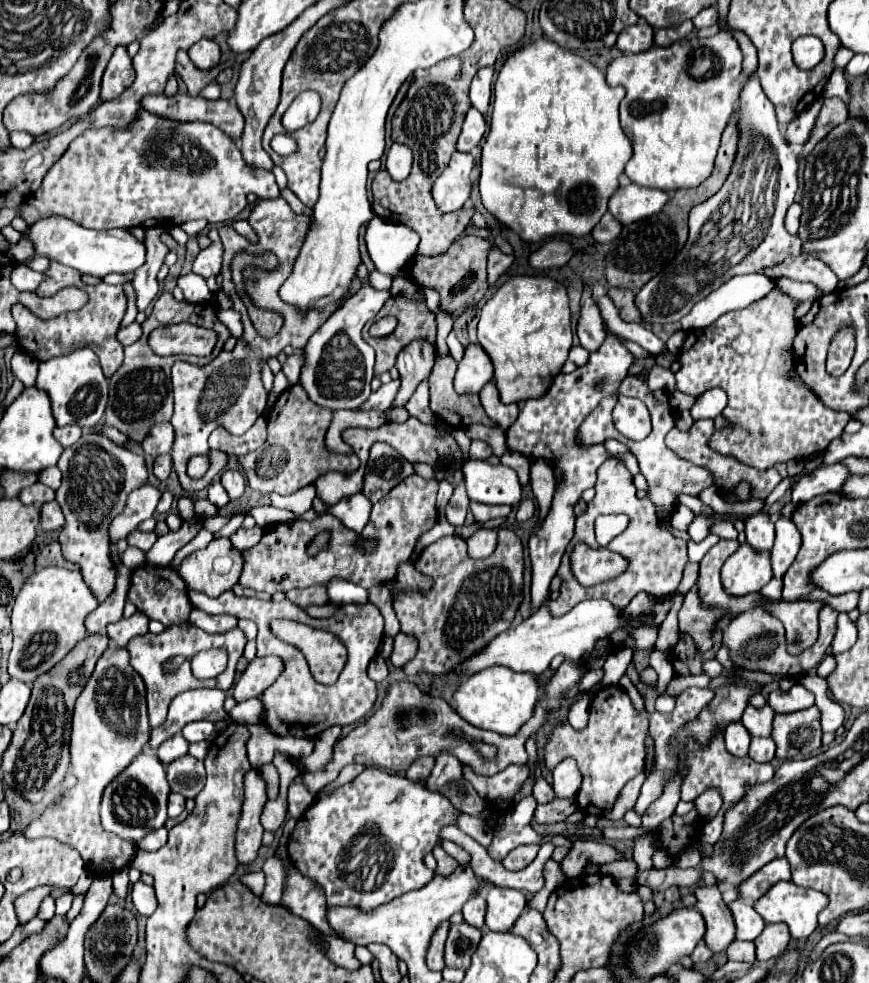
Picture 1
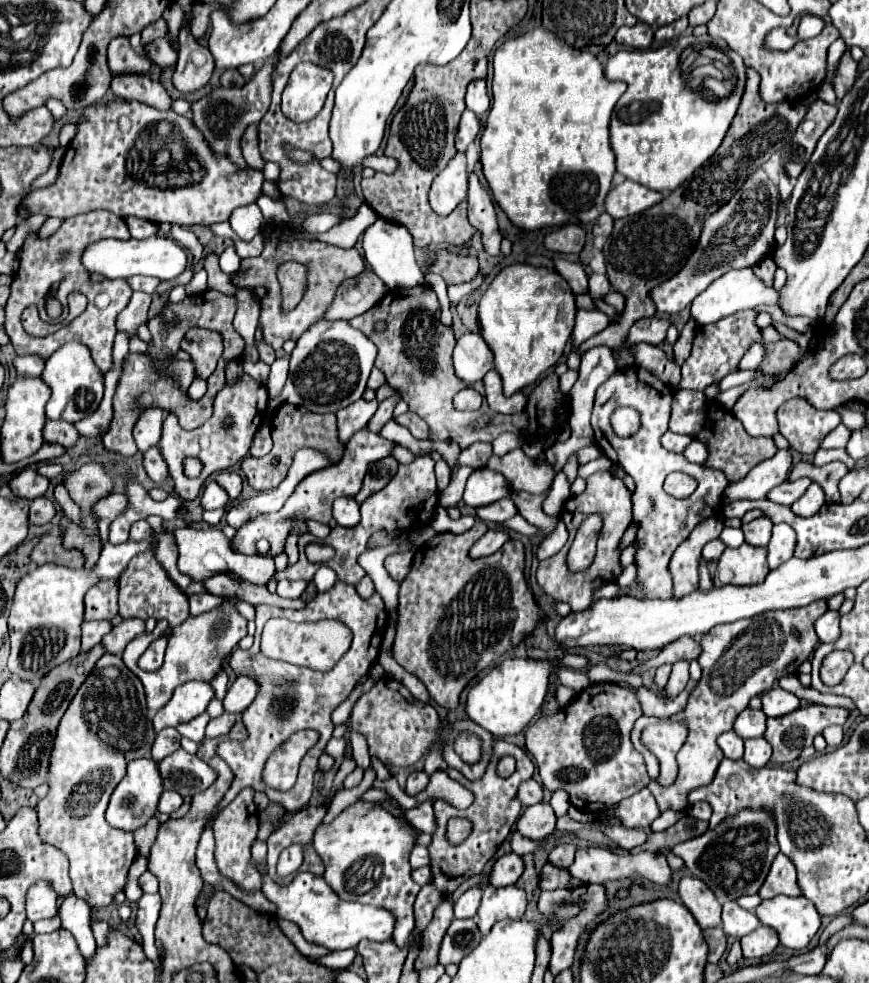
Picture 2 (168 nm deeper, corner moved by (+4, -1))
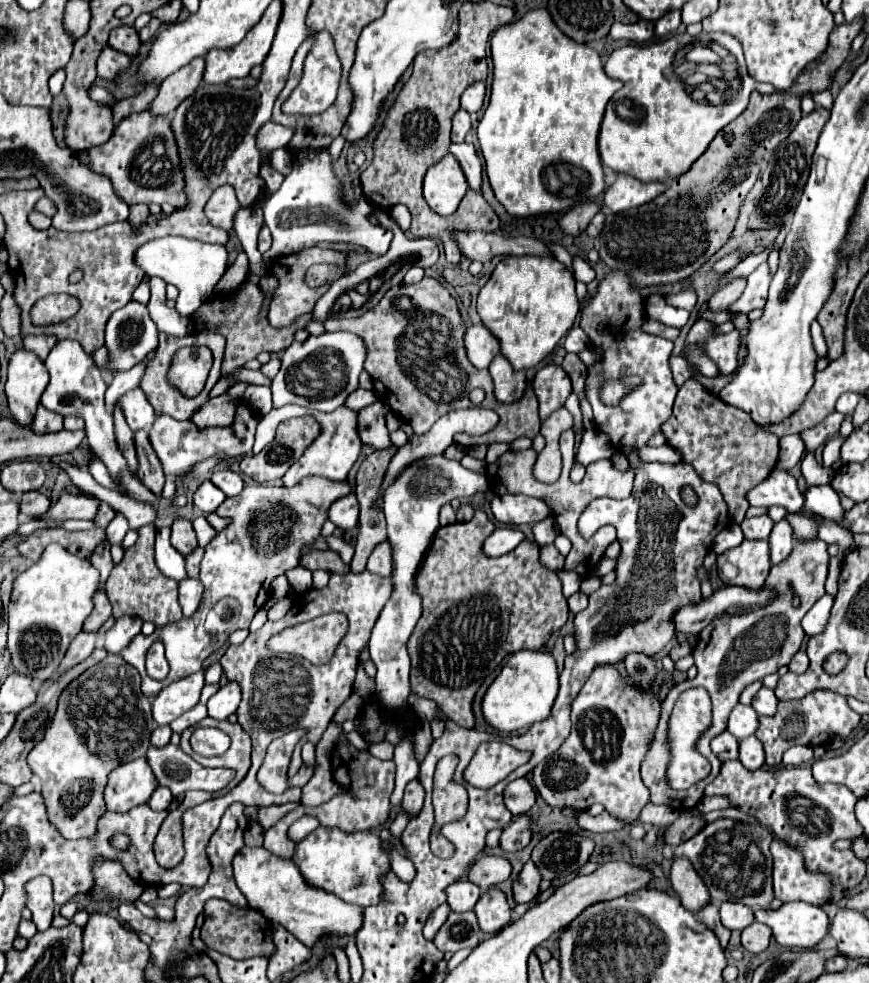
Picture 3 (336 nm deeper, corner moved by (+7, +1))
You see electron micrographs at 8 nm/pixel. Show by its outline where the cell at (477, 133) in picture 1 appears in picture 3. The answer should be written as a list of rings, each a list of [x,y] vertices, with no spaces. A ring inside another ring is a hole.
[[[459,110],[453,116],[453,130],[451,130],[451,142],[463,142],[465,134],[471,130],[471,118],[465,110]]]

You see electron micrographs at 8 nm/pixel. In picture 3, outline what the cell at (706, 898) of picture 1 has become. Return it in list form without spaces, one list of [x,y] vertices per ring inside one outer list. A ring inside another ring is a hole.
[[[675,856],[669,878],[671,878],[673,890],[679,894],[681,904],[685,904],[687,910],[697,912],[709,902],[709,892],[687,858]]]

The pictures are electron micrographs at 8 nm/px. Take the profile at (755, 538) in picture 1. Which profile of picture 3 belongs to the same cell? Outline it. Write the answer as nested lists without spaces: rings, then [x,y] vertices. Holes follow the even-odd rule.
[[[759,516],[759,518],[745,518],[741,522],[743,534],[747,540],[767,540],[773,528],[773,520],[769,516]]]

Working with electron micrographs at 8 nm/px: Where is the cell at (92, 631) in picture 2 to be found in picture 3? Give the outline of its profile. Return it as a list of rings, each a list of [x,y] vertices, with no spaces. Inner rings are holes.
[[[79,632],[79,636],[75,636],[73,644],[69,646],[69,650],[67,650],[63,662],[59,664],[57,674],[63,674],[65,670],[69,670],[69,668],[73,668],[75,664],[83,662],[83,660],[93,652],[93,648],[95,648],[95,638],[97,638],[97,634]]]

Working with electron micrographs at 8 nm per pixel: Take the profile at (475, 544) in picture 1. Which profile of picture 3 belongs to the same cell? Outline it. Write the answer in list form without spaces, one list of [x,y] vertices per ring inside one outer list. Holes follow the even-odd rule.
[[[497,528],[483,544],[483,550],[487,556],[503,556],[517,548],[525,540],[525,534],[517,528]]]

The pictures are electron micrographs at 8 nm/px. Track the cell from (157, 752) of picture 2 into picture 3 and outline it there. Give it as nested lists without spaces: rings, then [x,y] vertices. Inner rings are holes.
[[[159,726],[151,734],[151,744],[157,746],[157,748],[161,748],[161,746],[169,744],[169,738],[171,738],[171,728],[169,726]]]

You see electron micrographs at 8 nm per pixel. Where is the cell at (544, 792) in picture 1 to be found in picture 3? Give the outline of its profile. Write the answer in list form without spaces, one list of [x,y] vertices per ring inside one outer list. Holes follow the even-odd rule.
[[[517,778],[505,786],[503,800],[513,816],[521,816],[521,814],[529,812],[531,806],[535,804],[535,792],[533,792],[531,784],[527,782],[527,778]]]

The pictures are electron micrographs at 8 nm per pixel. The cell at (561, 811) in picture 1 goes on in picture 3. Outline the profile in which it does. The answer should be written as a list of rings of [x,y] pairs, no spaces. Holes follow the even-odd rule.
[[[519,816],[513,820],[501,834],[499,846],[503,852],[517,852],[531,842],[531,820],[527,816]]]

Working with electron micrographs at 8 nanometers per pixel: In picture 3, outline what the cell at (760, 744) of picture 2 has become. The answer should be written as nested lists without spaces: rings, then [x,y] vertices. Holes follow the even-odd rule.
[[[749,736],[749,738],[739,742],[739,762],[747,770],[763,768],[763,764],[765,764],[765,760],[763,760],[763,744],[755,736]]]

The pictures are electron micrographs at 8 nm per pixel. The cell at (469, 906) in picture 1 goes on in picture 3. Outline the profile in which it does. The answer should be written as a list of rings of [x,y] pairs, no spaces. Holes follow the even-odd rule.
[[[465,878],[449,884],[449,890],[445,890],[445,894],[447,894],[447,904],[453,912],[473,910],[473,906],[477,904],[477,900],[481,896],[479,888]]]

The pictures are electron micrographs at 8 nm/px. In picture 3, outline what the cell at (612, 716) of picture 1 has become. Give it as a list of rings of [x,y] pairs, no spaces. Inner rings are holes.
[[[597,666],[573,702],[571,722],[571,734],[561,748],[533,768],[535,788],[549,806],[557,806],[561,810],[587,810],[591,804],[603,804],[613,818],[631,824],[649,802],[649,790],[641,780],[639,768],[659,722],[659,702],[655,700],[653,692],[641,694],[639,690],[629,688],[625,678],[619,676],[613,666]]]

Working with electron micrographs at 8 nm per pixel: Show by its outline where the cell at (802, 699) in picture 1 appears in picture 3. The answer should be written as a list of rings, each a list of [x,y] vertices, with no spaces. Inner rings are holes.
[[[763,686],[763,688],[755,694],[751,706],[755,708],[755,712],[757,712],[759,716],[773,716],[775,710],[777,710],[777,702],[779,702],[779,700],[777,700],[775,692]]]

